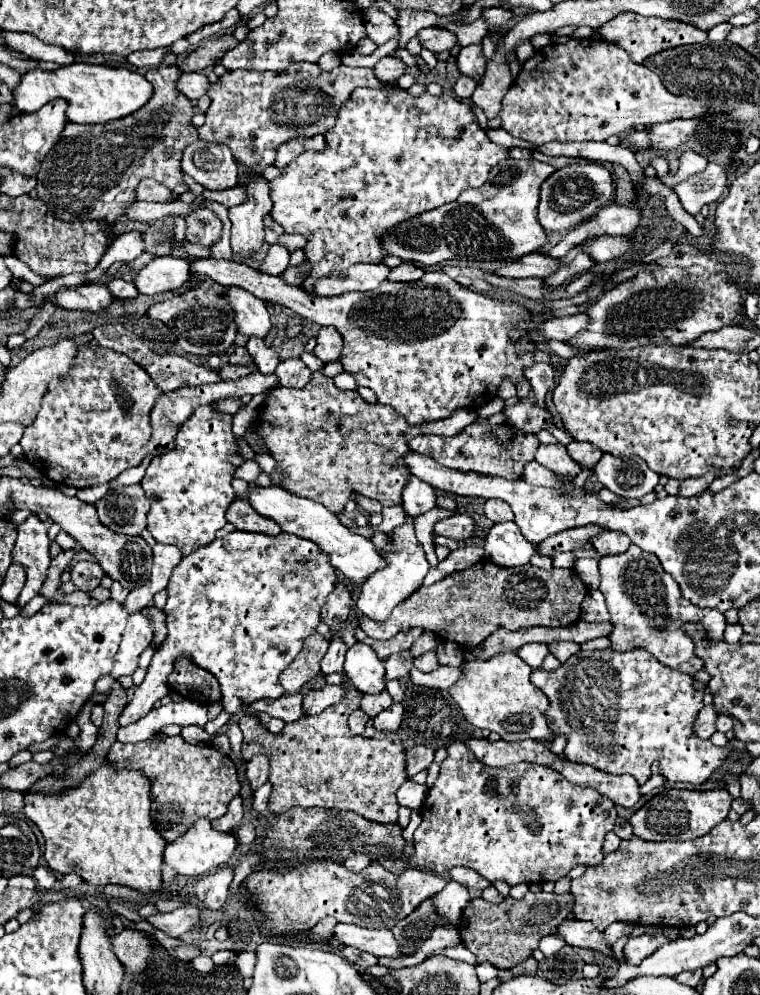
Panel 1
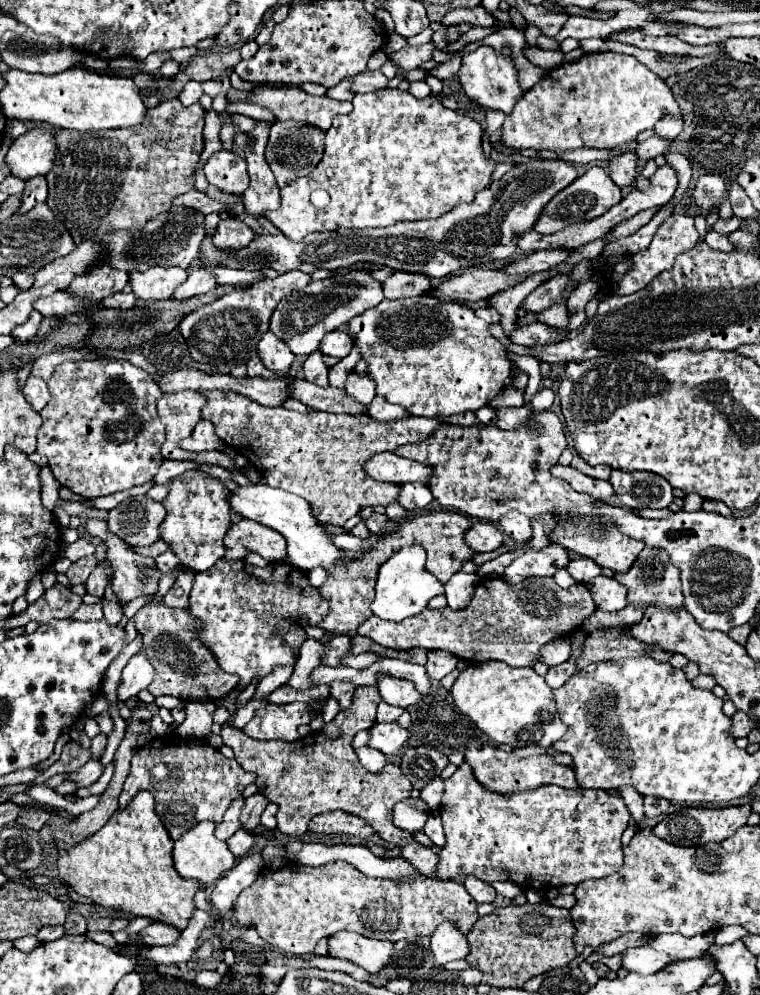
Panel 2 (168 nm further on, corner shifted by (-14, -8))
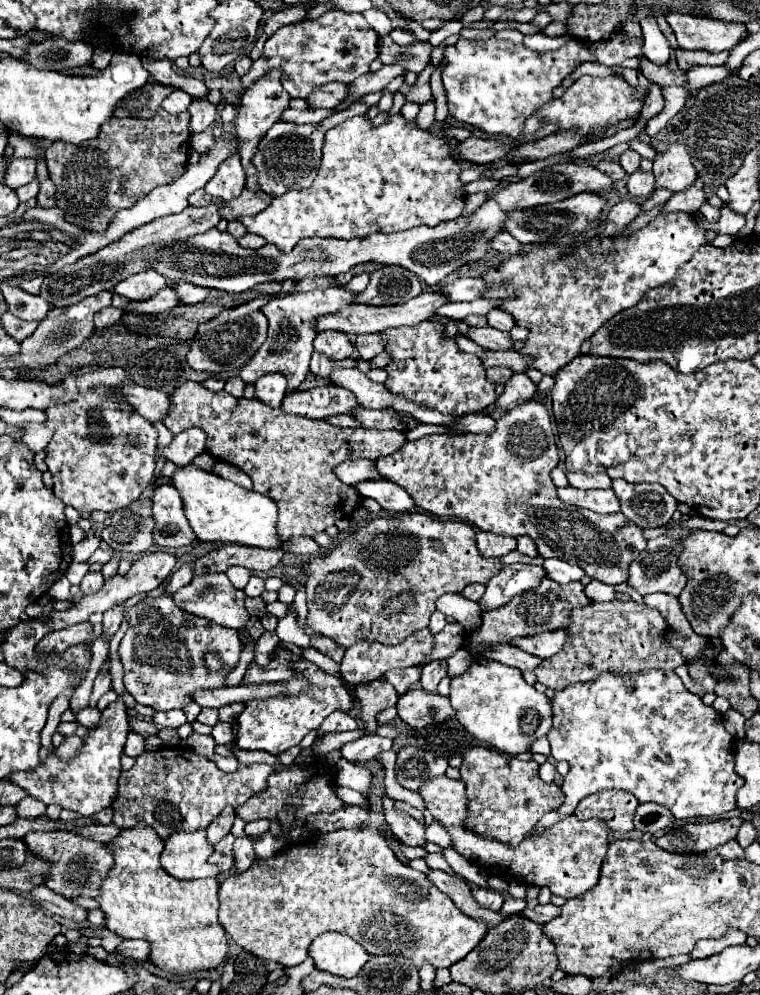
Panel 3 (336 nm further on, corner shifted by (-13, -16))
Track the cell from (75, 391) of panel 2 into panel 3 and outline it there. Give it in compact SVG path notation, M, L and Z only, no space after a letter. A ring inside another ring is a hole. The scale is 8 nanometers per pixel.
M106 368L84 376L70 374L58 386L78 388L82 394L70 404L46 410L46 426L54 428L52 442L46 448L46 464L54 478L52 490L66 506L76 508L84 518L90 518L96 510L110 514L130 506L138 500L156 468L156 428L138 416L138 412L118 402L108 390L122 380L130 380L124 368ZM86 388L94 388L94 392Z

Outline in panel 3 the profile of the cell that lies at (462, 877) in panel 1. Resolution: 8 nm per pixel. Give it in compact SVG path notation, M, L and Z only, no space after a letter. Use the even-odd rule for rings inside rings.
M474 886L472 888L474 892L474 898L478 898L478 904L482 904L484 908L490 908L490 910L500 910L502 904L504 904L504 896L492 888L480 888L480 886Z

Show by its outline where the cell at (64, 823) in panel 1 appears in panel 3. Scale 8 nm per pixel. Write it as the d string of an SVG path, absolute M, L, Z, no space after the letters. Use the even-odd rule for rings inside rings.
M138 824L134 830L122 830L118 838L108 842L108 848L114 856L114 868L110 876L102 884L102 896L98 898L100 908L106 912L106 928L118 934L124 940L140 938L150 942L150 962L170 974L192 974L198 970L218 968L228 960L228 940L226 930L218 922L218 880L202 878L190 881L178 880L170 876L160 866L160 852L164 842L160 836L146 828L146 824Z

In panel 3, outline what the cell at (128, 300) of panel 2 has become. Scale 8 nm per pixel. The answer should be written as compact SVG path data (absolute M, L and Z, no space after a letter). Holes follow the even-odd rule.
M108 306L108 308L102 308L102 312L96 312L94 326L96 326L98 332L104 332L112 324L116 324L120 318L122 318L122 310L114 308L114 306Z

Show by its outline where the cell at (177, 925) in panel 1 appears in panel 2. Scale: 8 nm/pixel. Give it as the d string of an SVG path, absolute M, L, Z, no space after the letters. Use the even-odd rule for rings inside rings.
M153 922L145 930L141 930L141 942L147 946L175 944L179 936L181 936L181 928L175 928L173 924L167 924L167 922Z

